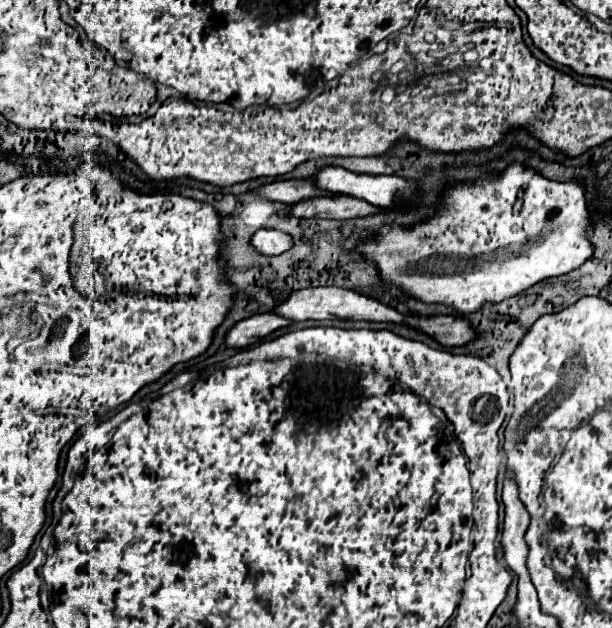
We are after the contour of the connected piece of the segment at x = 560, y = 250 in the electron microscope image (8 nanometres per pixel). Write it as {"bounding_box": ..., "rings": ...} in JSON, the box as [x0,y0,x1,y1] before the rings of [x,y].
{"bounding_box":[354,164,594,314],"rings":[[[512,164],[504,176],[492,176],[476,184],[460,184],[446,190],[438,216],[414,226],[412,230],[384,226],[372,240],[360,242],[354,254],[372,258],[380,268],[382,280],[394,282],[416,300],[448,304],[462,314],[470,314],[480,310],[486,302],[502,302],[540,280],[582,266],[594,252],[588,240],[588,216],[580,182],[552,182],[538,176],[532,168]]]}

